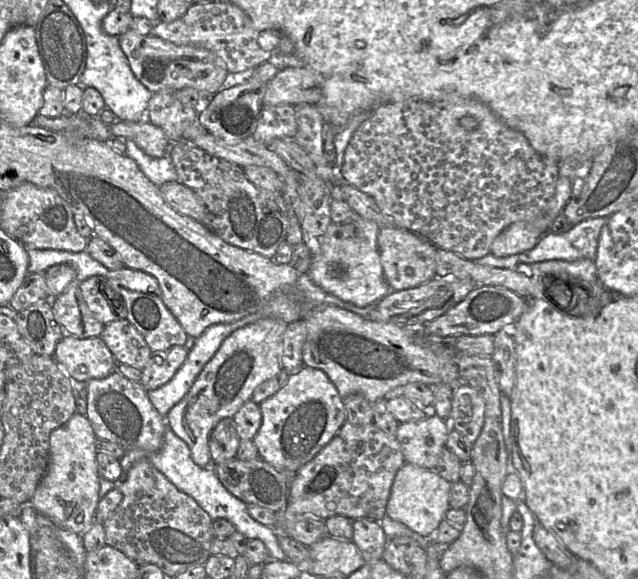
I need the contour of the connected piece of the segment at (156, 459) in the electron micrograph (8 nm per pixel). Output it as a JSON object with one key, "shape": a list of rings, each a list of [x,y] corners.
{"shape":[[[168,425],[164,433],[163,446],[159,451],[148,452],[143,449],[133,449],[125,453],[119,460],[122,468],[121,476],[115,482],[120,485],[125,482],[131,467],[140,460],[148,460],[151,462],[179,491],[192,497],[197,504],[208,513],[213,521],[219,519],[230,521],[236,531],[246,536],[249,540],[261,540],[267,547],[271,559],[275,559],[276,561],[287,560],[284,551],[279,545],[276,530],[254,520],[248,513],[248,506],[232,495],[222,485],[216,471],[211,466],[201,468],[196,465],[192,460],[188,445],[178,437]]]}

